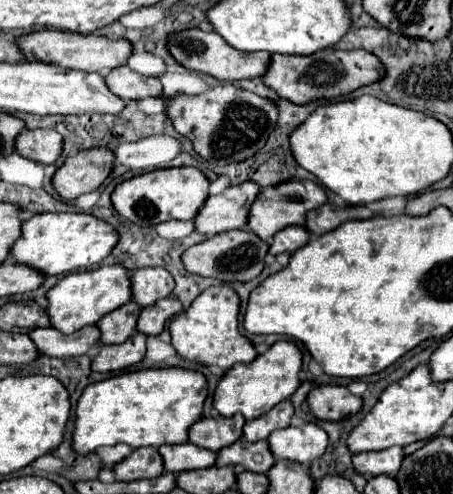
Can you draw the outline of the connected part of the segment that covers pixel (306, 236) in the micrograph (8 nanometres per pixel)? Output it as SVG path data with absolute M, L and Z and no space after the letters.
M287 227L283 231L279 231L275 237L273 237L273 243L269 247L269 253L273 255L279 255L283 251L287 253L295 253L297 249L301 249L303 245L307 245L311 239L311 233L307 233L307 227Z

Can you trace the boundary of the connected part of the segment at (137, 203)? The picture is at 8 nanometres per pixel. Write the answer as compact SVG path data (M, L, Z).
M175 167L175 169L153 169L141 175L135 175L123 183L119 183L111 195L113 207L119 215L123 215L125 219L133 221L135 225L159 225L163 221L169 221L169 217L173 219L195 219L199 213L199 207L203 207L203 203L209 197L209 179L207 175L197 169L197 167Z

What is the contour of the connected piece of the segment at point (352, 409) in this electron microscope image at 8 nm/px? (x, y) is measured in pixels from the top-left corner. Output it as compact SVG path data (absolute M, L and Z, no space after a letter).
M321 385L311 389L307 403L311 413L325 421L341 421L349 415L355 415L363 407L363 399L351 395L351 391L341 385Z

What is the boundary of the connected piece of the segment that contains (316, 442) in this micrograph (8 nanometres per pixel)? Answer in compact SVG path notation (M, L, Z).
M303 423L297 427L291 425L277 429L269 437L269 445L275 459L289 459L299 461L301 465L309 465L325 453L329 437L317 423Z

